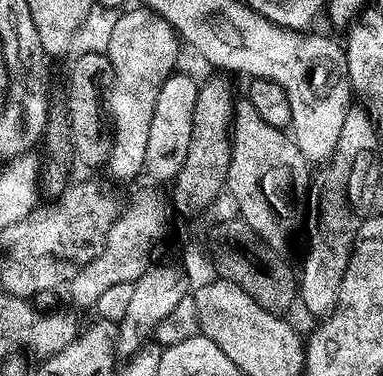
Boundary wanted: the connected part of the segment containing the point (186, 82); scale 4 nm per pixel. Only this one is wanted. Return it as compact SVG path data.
M171 73L167 77L156 98L155 113L152 115L152 125L149 126L148 147L144 152L145 174L150 174L158 183L169 184L174 181L184 165L188 145L191 144L193 110L200 98L197 81L190 75L178 74Z

